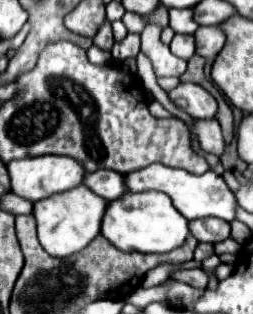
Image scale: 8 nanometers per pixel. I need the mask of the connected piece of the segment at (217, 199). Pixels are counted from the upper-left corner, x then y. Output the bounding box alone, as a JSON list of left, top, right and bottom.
[123,164,235,222]

